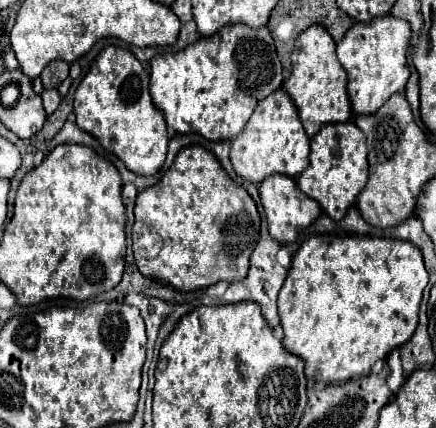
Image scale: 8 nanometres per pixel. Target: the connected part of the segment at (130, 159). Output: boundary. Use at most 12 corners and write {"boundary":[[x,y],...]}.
{"boundary":[[103,49],[75,91],[77,125],[155,175],[167,123],[149,73]]}

